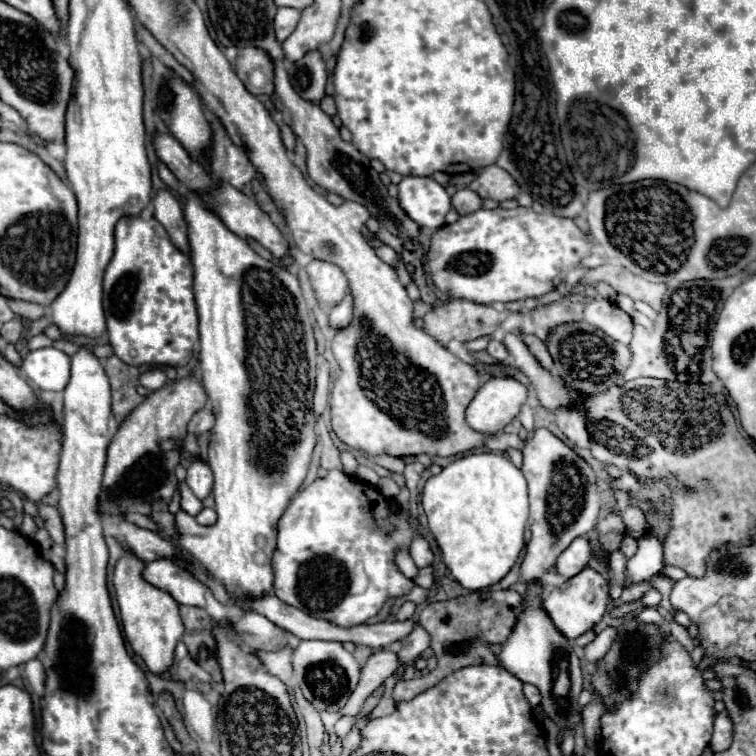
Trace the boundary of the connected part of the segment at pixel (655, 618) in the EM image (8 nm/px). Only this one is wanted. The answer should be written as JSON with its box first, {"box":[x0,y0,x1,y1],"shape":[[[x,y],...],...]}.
{"box":[635,608,665,624],"shape":[[[643,608],[643,612],[639,612],[635,620],[641,620],[645,624],[665,624],[665,618],[655,608]]]}

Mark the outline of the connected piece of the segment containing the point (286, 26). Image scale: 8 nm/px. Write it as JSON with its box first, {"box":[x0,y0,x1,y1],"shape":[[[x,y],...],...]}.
{"box":[275,8,301,42],"shape":[[[279,8],[275,14],[275,36],[279,42],[285,42],[289,34],[295,30],[301,18],[301,10],[295,8]]]}

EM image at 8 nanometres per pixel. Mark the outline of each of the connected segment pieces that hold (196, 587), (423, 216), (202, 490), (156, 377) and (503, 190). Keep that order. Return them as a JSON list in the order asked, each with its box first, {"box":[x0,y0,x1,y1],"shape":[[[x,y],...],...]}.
[{"box":[145,560,207,608],"shape":[[[155,560],[145,564],[145,580],[165,592],[169,592],[179,604],[205,608],[207,588],[195,578],[195,574],[173,560]]]},{"box":[399,176,451,230],"shape":[[[405,176],[399,182],[399,204],[421,228],[437,230],[451,210],[451,196],[433,178]]]},{"box":[187,458,213,500],"shape":[[[197,458],[189,468],[187,468],[187,480],[189,488],[193,490],[193,494],[203,500],[209,492],[211,492],[211,486],[213,486],[213,472],[209,468],[209,464],[201,458]]]},{"box":[137,368,167,390],"shape":[[[151,368],[151,370],[145,370],[139,380],[137,380],[141,386],[145,386],[147,390],[159,390],[167,384],[167,376],[163,374],[163,370],[159,368]]]},{"box":[469,164,519,202],"shape":[[[497,164],[483,168],[479,176],[469,184],[469,188],[481,198],[489,198],[495,202],[503,202],[519,194],[519,186],[513,176],[509,176],[509,172],[505,172]]]}]

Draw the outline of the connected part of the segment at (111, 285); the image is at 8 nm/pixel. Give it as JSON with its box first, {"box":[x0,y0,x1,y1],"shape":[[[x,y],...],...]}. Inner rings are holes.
{"box":[103,216,199,368],"shape":[[[123,216],[117,222],[117,226],[115,226],[115,254],[105,270],[105,280],[103,280],[103,310],[107,316],[109,344],[115,352],[115,356],[119,356],[125,364],[131,364],[131,366],[151,364],[151,366],[173,366],[173,368],[189,364],[189,360],[193,356],[193,346],[199,340],[199,318],[197,318],[197,306],[195,306],[195,298],[193,298],[193,266],[191,266],[191,258],[171,242],[169,234],[155,218],[143,220],[141,216]]]}

